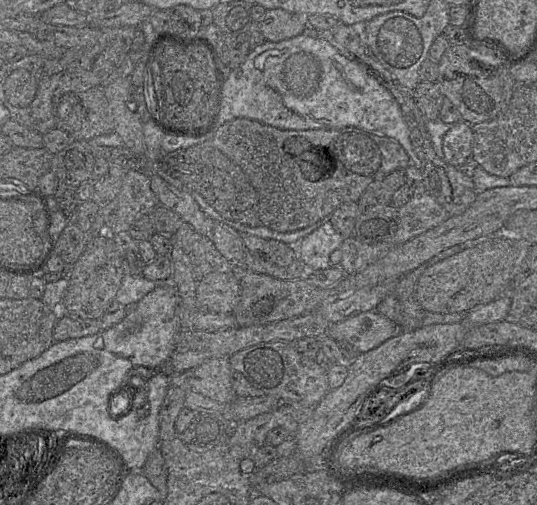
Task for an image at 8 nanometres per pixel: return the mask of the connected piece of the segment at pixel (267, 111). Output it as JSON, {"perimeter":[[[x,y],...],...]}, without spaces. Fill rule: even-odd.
{"perimeter":[[[301,34],[279,42],[266,41],[254,48],[246,60],[232,69],[225,79],[221,110],[214,130],[201,137],[175,136],[164,134],[161,148],[163,152],[179,149],[212,140],[217,129],[236,118],[248,118],[282,130],[339,129],[356,127],[379,136],[397,141],[407,152],[411,163],[423,169],[410,141],[410,129],[401,108],[391,92],[380,84],[359,63],[341,54],[327,40]]]}

